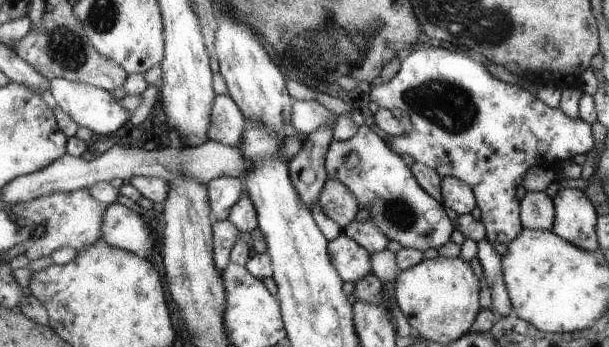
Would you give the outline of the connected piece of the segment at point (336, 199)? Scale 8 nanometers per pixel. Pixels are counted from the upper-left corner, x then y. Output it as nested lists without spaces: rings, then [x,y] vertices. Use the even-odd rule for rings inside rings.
[[[328,179],[319,193],[321,211],[341,229],[348,228],[359,213],[358,199],[342,182]]]

